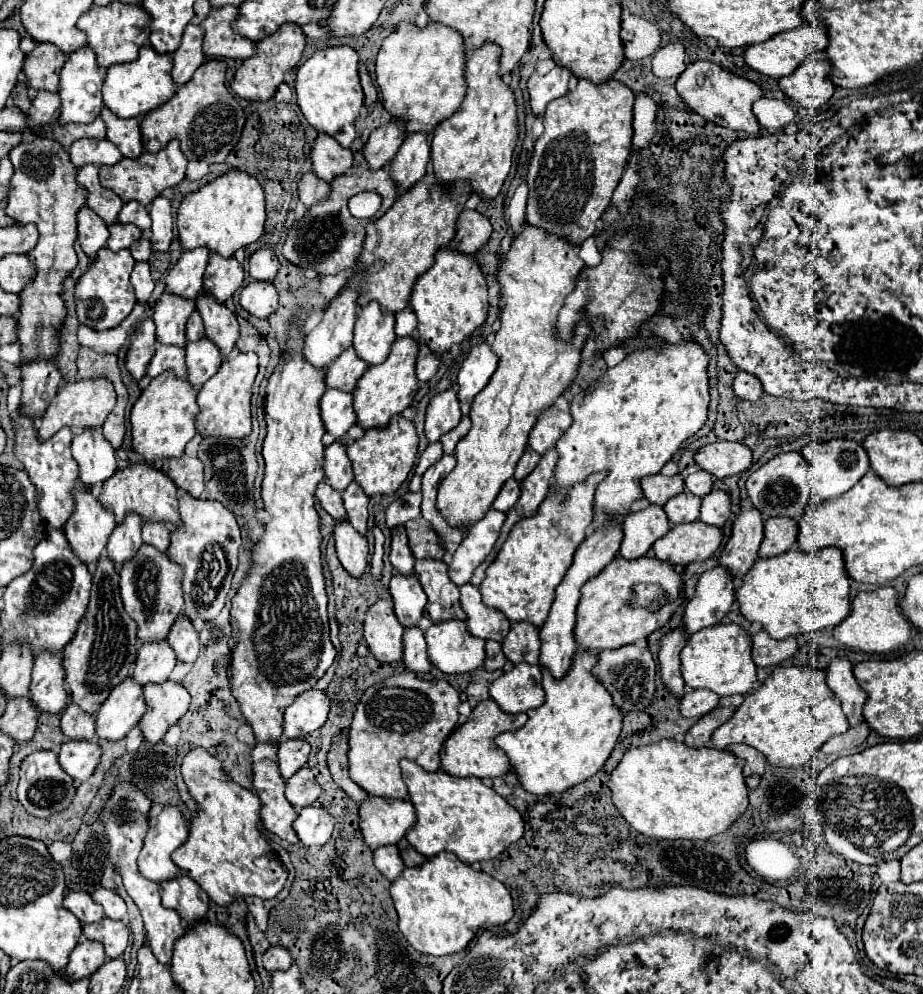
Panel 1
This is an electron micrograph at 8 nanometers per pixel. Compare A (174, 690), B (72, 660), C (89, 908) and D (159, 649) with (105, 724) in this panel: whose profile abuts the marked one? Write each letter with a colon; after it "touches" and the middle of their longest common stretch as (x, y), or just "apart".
A: touches (143, 704)
B: touches (110, 692)
C: apart
D: touches (135, 681)

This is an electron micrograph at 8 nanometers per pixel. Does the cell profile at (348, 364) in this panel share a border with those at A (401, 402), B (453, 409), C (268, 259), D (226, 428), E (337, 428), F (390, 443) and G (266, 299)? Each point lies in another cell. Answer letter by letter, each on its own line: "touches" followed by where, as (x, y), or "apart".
A: touches (358, 379)
B: apart
C: apart
D: apart
E: touches (339, 389)
F: apart
G: apart

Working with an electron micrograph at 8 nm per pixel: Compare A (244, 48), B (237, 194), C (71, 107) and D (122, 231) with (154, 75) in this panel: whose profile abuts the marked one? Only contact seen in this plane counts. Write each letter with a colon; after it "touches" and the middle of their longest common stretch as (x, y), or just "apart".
A: apart
B: apart
C: touches (101, 87)
D: apart

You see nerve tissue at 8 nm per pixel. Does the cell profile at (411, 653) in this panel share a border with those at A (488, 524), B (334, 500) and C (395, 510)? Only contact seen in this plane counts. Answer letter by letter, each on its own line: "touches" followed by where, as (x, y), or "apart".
A: apart
B: apart
C: apart

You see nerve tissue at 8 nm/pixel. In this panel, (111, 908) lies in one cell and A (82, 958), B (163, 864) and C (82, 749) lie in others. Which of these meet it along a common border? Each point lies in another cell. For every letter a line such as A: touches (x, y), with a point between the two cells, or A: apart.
A: apart
B: apart
C: apart

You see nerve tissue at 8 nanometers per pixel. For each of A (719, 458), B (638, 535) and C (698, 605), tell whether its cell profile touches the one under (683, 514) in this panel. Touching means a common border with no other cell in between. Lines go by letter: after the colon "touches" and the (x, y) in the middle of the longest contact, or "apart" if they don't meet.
A: apart
B: touches (666, 516)
C: apart

